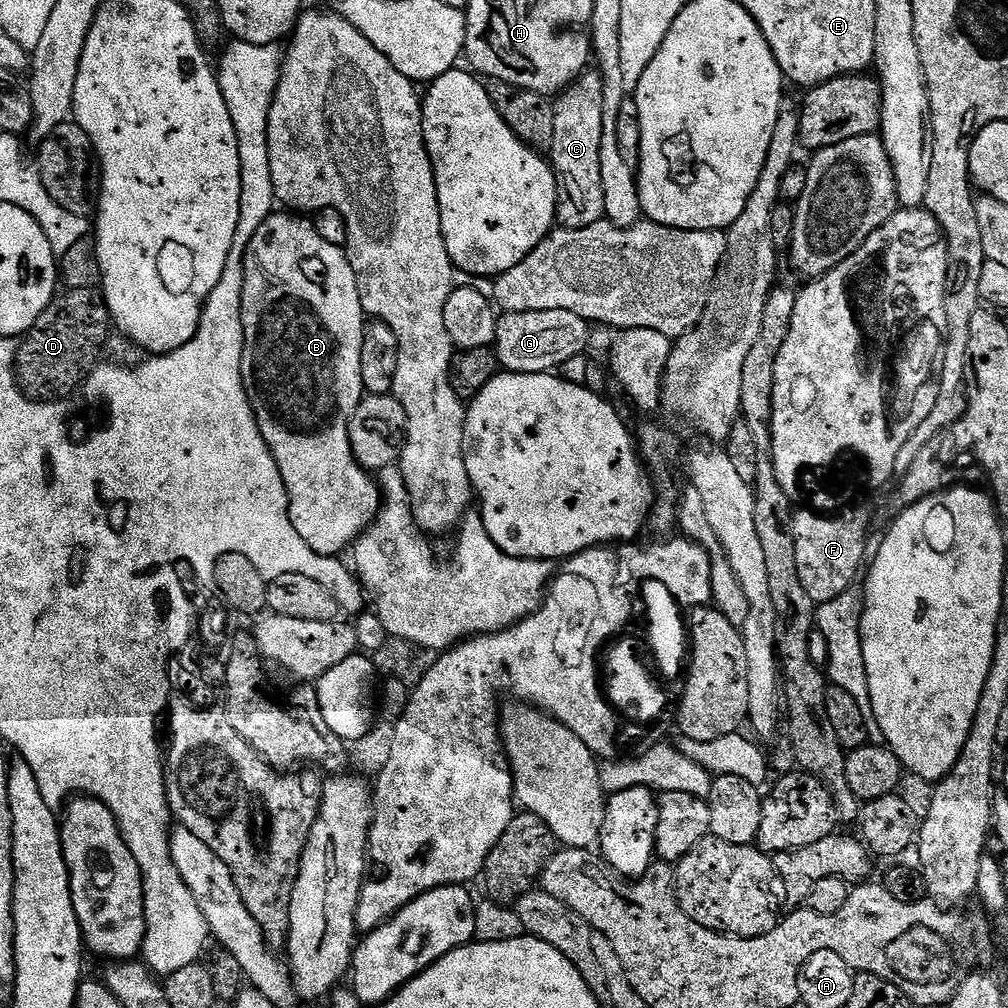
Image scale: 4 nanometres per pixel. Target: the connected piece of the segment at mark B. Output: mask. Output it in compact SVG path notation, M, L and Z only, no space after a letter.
M284 210L273 211L272 215L266 218L266 222L262 222L262 226L258 226L258 230L254 230L254 238L250 238L250 246L244 255L244 285L242 286L242 330L244 331L244 349L242 350L242 380L246 386L246 394L250 406L256 415L258 422L258 430L262 434L262 438L266 438L266 446L270 446L270 454L274 454L274 462L278 462L278 470L282 474L282 482L288 491L288 517L294 526L294 530L298 530L298 538L302 538L306 542L306 546L310 546L310 550L314 550L323 556L339 557L340 552L346 553L355 545L357 537L363 535L365 531L371 526L373 521L379 515L382 507L382 489L374 479L373 473L368 469L363 468L361 464L354 458L352 447L350 446L350 418L354 418L354 410L358 410L361 400L364 399L366 393L364 391L364 383L362 382L362 342L364 341L364 329L366 327L366 317L364 314L364 307L360 301L358 294L358 282L354 270L348 261L348 253L344 248L334 246L330 242L326 242L326 238L322 238L322 234L318 234L315 223L311 219L305 218L300 214L289 214Z

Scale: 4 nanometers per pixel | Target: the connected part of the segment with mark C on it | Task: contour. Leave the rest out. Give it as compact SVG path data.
M585 71L564 89L554 104L554 142L550 149L550 163L556 173L556 218L566 228L594 226L594 222L605 219L606 201L602 198L603 86L599 71Z

